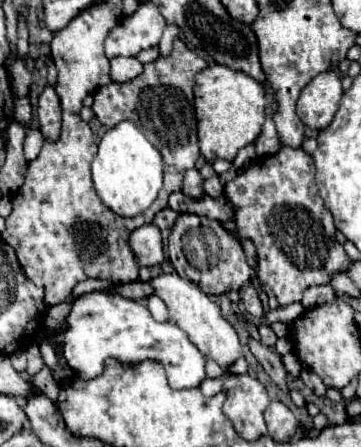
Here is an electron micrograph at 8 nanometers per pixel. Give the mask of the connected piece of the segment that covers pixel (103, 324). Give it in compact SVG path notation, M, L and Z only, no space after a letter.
M93 291L85 293L71 303L71 311L65 319L65 327L57 333L41 331L39 339L47 339L57 353L61 353L79 379L93 379L101 375L101 363L117 359L125 365L137 365L141 361L159 361L167 367L167 381L171 389L199 387L205 379L205 357L189 341L189 337L171 321L159 323L151 317L149 309L133 299L125 299L117 293Z

